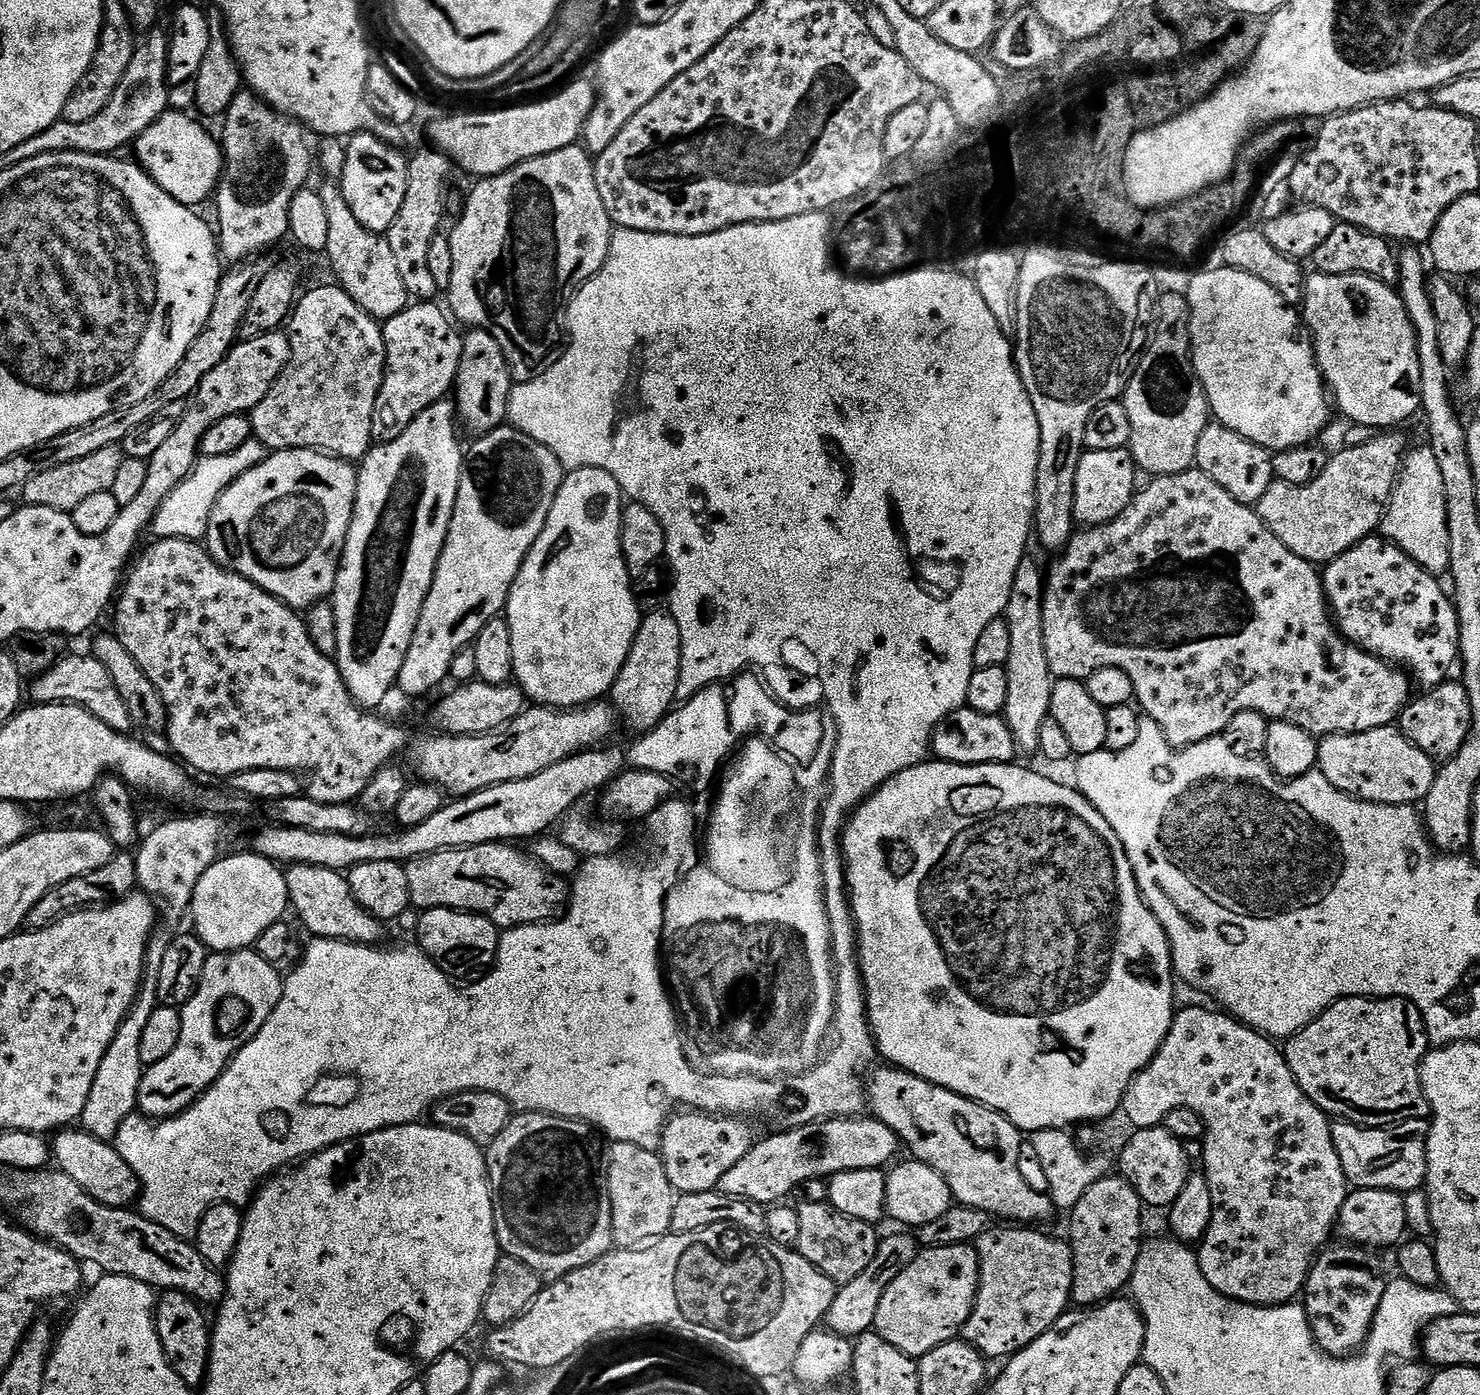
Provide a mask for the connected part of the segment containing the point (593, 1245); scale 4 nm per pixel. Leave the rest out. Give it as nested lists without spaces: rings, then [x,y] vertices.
[[[521,1112],[513,1115],[512,1121],[506,1126],[506,1130],[502,1130],[502,1134],[498,1134],[498,1138],[494,1138],[494,1142],[487,1145],[486,1159],[488,1162],[488,1184],[492,1187],[492,1205],[494,1206],[494,1222],[496,1223],[496,1237],[500,1243],[500,1251],[503,1255],[518,1258],[518,1262],[526,1262],[526,1266],[530,1266],[530,1270],[534,1270],[541,1278],[555,1278],[557,1276],[565,1276],[574,1270],[578,1270],[582,1266],[590,1266],[590,1262],[600,1260],[607,1252],[613,1251],[612,1243],[612,1211],[610,1210],[610,1194],[606,1183],[606,1140],[597,1129],[590,1124],[585,1124],[582,1120],[567,1120],[565,1116],[548,1116],[544,1112]]]

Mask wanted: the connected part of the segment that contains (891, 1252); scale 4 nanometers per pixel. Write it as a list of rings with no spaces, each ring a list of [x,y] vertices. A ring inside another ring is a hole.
[[[904,1230],[896,1231],[900,1232],[894,1233],[893,1236],[885,1235],[881,1239],[870,1266],[866,1266],[866,1270],[862,1270],[862,1274],[858,1274],[854,1282],[839,1285],[834,1302],[823,1319],[827,1331],[833,1332],[836,1336],[855,1338],[863,1332],[875,1329],[878,1306],[882,1302],[882,1294],[886,1294],[886,1286],[890,1286],[890,1282],[894,1282],[894,1278],[898,1278],[898,1274],[902,1274],[902,1270],[906,1270],[910,1262],[914,1262],[918,1251],[918,1240],[915,1235]]]

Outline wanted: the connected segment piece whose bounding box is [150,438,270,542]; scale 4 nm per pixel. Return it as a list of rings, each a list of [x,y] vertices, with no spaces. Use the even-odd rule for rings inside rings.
[[[253,438],[242,442],[234,454],[200,456],[195,470],[168,495],[166,502],[162,502],[150,525],[151,535],[162,540],[203,541],[207,537],[208,523],[218,498],[222,498],[222,494],[239,476],[258,466],[268,455],[269,449],[264,447],[264,443]]]

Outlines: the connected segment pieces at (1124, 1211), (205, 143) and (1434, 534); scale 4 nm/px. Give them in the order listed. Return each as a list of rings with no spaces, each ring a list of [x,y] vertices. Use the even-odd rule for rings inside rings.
[[[1120,1174],[1102,1177],[1094,1186],[1090,1186],[1090,1190],[1086,1190],[1086,1194],[1082,1194],[1078,1206],[1071,1208],[1072,1294],[1070,1300],[1073,1305],[1091,1308],[1104,1303],[1105,1300],[1119,1297],[1123,1293],[1120,1291],[1123,1288],[1125,1291],[1131,1285],[1134,1266],[1138,1262],[1138,1254],[1146,1239],[1144,1212],[1146,1213],[1146,1205],[1136,1192],[1136,1188]]]
[[[169,110],[160,115],[158,122],[150,126],[136,140],[135,159],[153,182],[162,186],[170,198],[189,206],[200,206],[203,200],[211,201],[220,177],[224,174],[224,149],[221,141],[212,136],[199,124],[199,119],[191,120],[184,110]]]
[[[1421,446],[1417,452],[1414,450],[1407,455],[1392,500],[1388,503],[1388,511],[1384,513],[1382,535],[1433,576],[1440,578],[1448,572],[1450,534],[1446,524],[1446,489],[1442,486],[1442,469],[1431,448]]]

